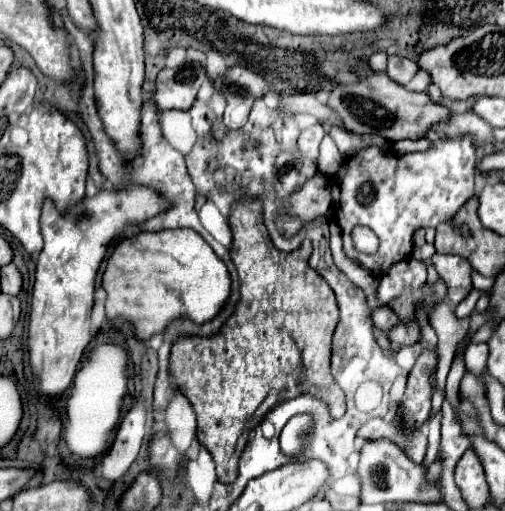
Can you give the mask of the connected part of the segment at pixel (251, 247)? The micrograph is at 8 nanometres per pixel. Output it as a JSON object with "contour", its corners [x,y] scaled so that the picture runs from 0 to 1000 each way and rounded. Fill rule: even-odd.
{"contour":[[[495,384],[467,391],[455,403],[451,438],[459,450],[455,505],[475,548],[475,587],[463,603],[463,614],[424,658],[356,658],[345,669],[337,693],[337,728],[388,806],[392,861],[424,892],[432,939],[444,947],[455,947],[467,935],[467,904],[475,896],[475,881],[483,881],[483,865],[491,865],[483,841],[487,826],[531,771],[570,759],[570,775],[582,779],[586,771],[602,771],[602,763],[610,763],[653,795],[657,814],[677,814],[685,798],[681,767],[661,748],[650,716],[657,646],[665,642],[669,622],[665,583],[642,544],[634,544],[610,521],[618,497],[614,470],[602,470],[598,481],[582,493],[547,489],[523,442],[519,399]]]}

